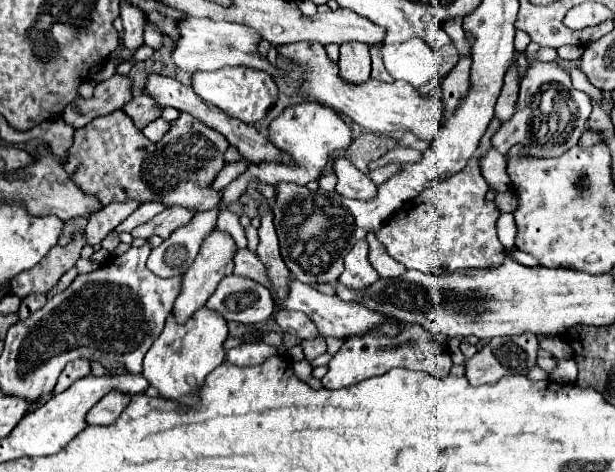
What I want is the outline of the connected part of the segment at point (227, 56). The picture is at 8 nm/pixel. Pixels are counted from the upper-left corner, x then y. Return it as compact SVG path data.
M185 17L183 21L177 21L177 31L179 37L175 41L171 59L173 63L183 69L183 71L215 71L225 65L245 65L253 69L267 71L269 75L279 75L277 67L271 67L267 59L261 59L257 55L257 43L261 35L249 27L237 25L237 23L227 23L227 21L211 21L211 19L197 19L197 17Z

